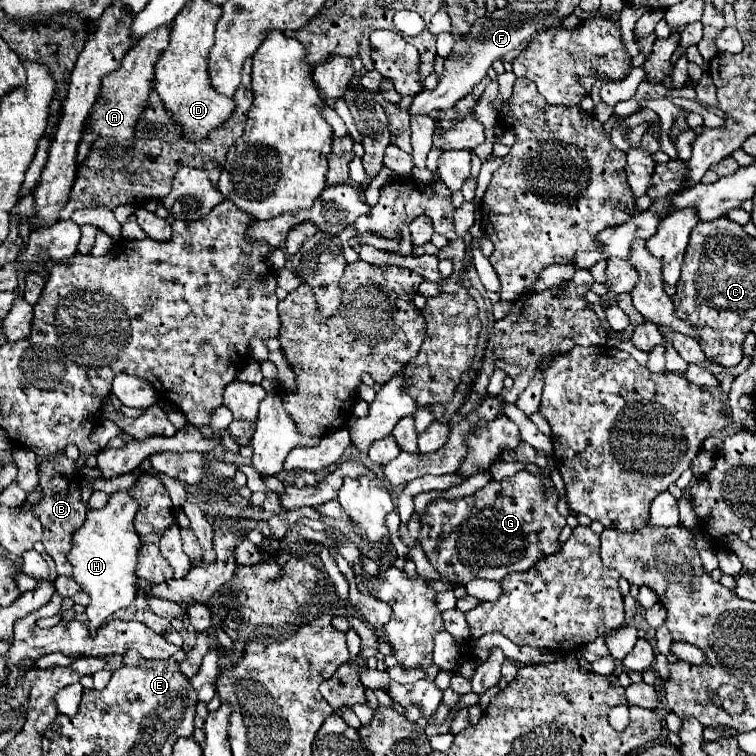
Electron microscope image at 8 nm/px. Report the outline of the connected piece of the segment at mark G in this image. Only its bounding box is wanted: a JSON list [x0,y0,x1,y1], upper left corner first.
[418,468,566,586]

